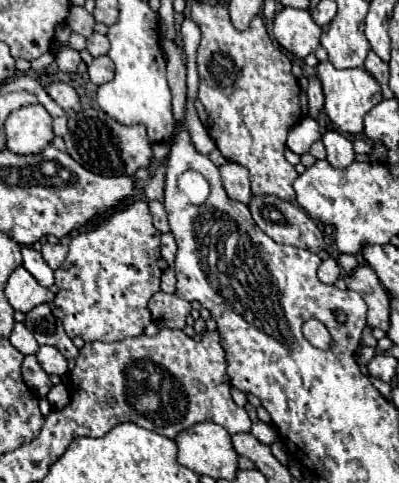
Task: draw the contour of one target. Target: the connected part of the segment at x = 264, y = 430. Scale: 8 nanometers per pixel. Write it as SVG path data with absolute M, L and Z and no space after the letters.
M257 420L257 422L251 426L251 434L253 434L257 440L261 440L263 444L271 444L271 442L277 438L275 428L273 428L273 426L263 424L261 420Z

